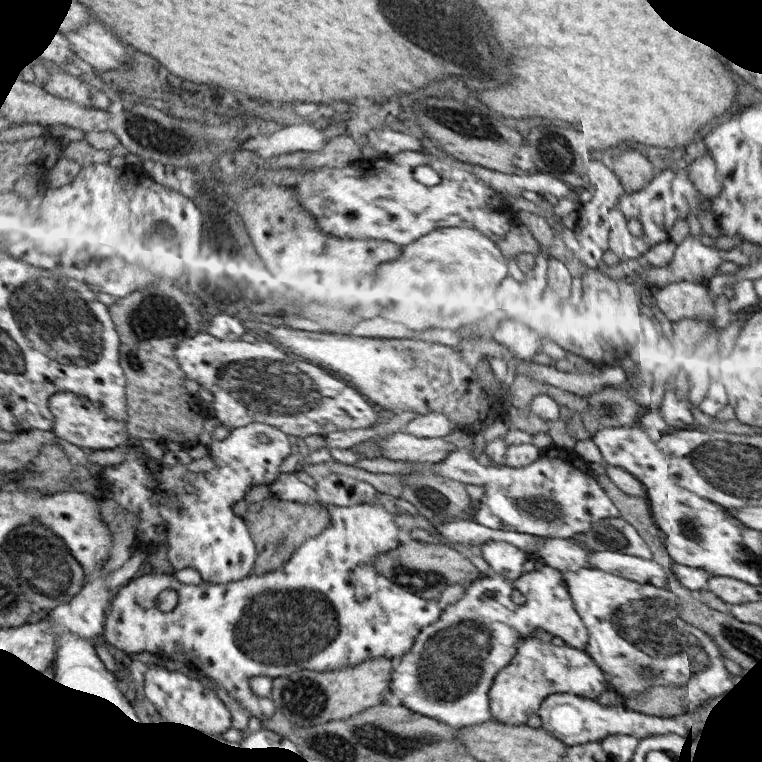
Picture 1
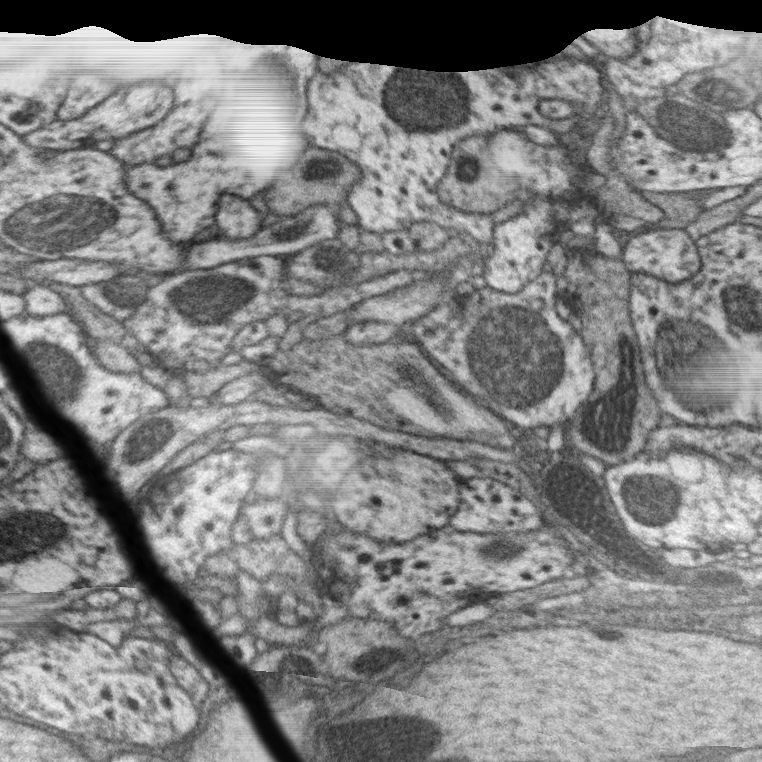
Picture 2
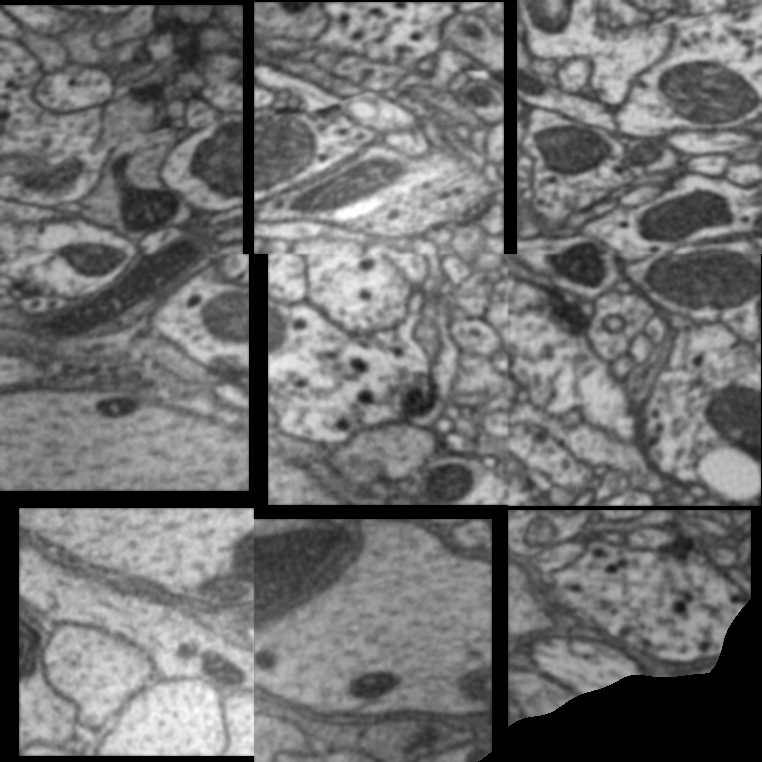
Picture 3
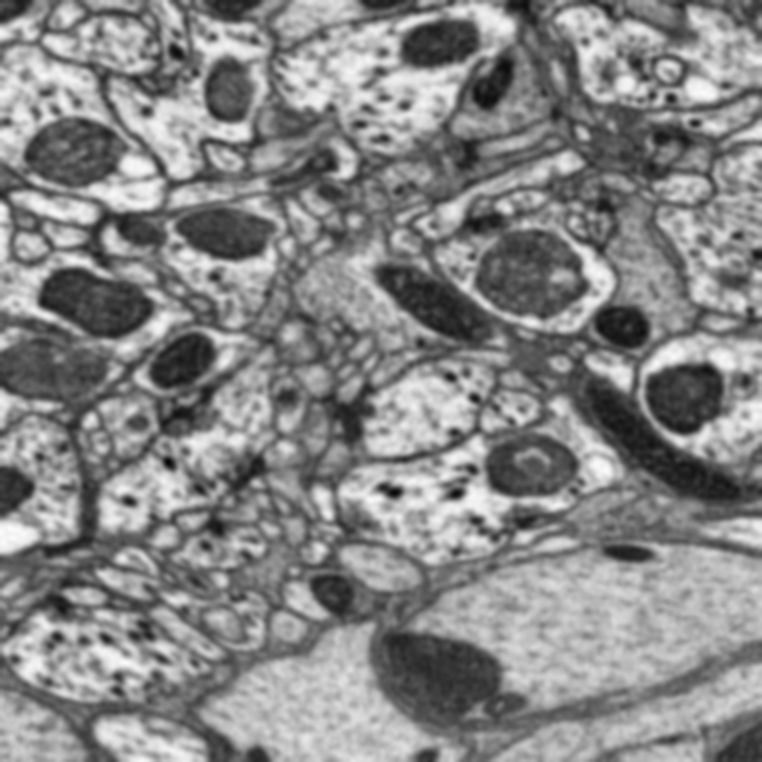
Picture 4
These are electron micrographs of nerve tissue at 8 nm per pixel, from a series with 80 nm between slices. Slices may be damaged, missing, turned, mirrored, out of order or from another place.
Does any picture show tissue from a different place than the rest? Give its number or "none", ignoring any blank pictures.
none

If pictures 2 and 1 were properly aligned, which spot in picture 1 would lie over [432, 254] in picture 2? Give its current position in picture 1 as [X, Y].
[344, 478]

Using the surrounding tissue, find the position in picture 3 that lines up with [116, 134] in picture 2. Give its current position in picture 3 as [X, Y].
[653, 0]

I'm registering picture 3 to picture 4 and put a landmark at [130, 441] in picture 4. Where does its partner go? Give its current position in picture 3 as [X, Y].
[618, 341]

